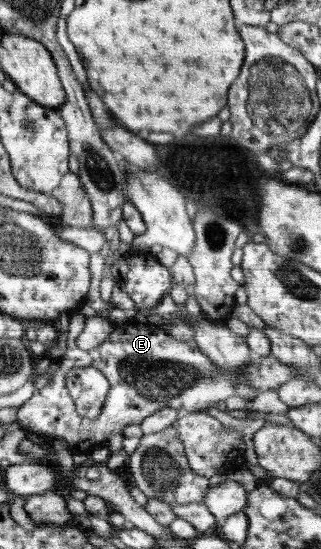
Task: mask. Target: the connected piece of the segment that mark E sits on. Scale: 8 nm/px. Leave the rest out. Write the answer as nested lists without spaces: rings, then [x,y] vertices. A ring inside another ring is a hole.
[[[134,308],[133,316],[129,320],[119,320],[119,326],[112,331],[110,337],[92,349],[82,349],[77,346],[77,337],[83,332],[86,317],[79,313],[72,313],[69,329],[67,330],[67,349],[63,358],[61,358],[58,370],[50,378],[48,384],[43,388],[34,390],[30,399],[25,401],[17,409],[16,421],[30,434],[40,434],[49,441],[55,438],[64,439],[71,448],[88,447],[96,443],[105,442],[111,434],[119,432],[122,436],[122,430],[130,424],[140,424],[140,422],[151,416],[156,410],[171,407],[177,410],[180,415],[204,411],[211,406],[218,407],[221,402],[225,402],[229,396],[236,394],[236,384],[243,381],[254,388],[254,396],[249,400],[254,400],[260,392],[265,390],[276,390],[284,382],[291,379],[303,379],[304,376],[290,365],[279,362],[274,356],[263,356],[259,363],[253,363],[252,360],[244,368],[240,368],[236,374],[228,374],[217,368],[196,345],[194,339],[181,341],[173,338],[169,331],[162,329],[160,325],[154,325],[149,322],[149,309]],[[79,366],[92,366],[100,370],[110,382],[110,389],[107,393],[101,412],[94,418],[82,417],[77,411],[74,400],[66,388],[66,374],[72,368]]]

